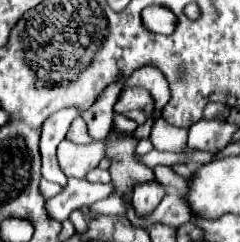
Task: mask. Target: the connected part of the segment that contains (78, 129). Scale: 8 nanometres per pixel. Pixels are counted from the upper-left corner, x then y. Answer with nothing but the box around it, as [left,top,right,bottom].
[66,116,92,144]

